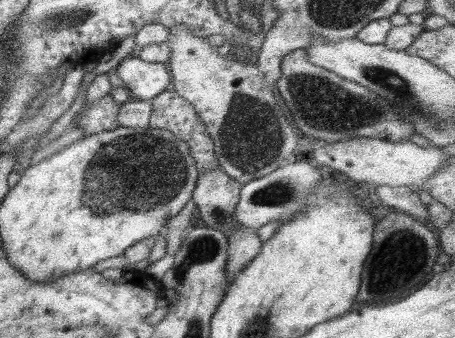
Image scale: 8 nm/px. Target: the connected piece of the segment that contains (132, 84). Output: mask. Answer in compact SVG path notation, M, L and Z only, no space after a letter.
M135 53L124 58L115 67L118 78L122 79L123 88L129 95L129 98L140 99L145 101L154 98L157 94L160 94L171 83L171 76L167 65L161 62L146 62L141 58L138 58Z

